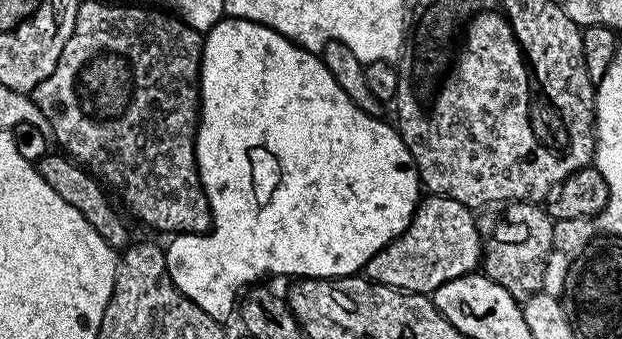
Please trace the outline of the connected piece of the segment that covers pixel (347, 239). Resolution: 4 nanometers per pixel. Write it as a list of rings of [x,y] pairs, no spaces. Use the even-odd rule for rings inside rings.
[[[225,16],[225,17],[224,17],[224,18],[223,18],[223,19],[221,19],[221,21],[220,21],[220,22],[219,22],[219,23],[218,23],[218,24],[217,24],[217,25],[216,25],[216,26],[215,26],[215,27],[214,27],[214,28],[212,28],[212,29],[210,29],[210,30],[208,30],[208,32],[207,32],[207,33],[205,33],[205,34],[203,34],[203,39],[204,39],[204,50],[203,50],[203,51],[202,51],[202,59],[201,59],[201,60],[200,60],[200,124],[199,124],[199,125],[197,125],[197,127],[196,127],[196,166],[197,166],[197,167],[198,167],[198,171],[199,171],[199,172],[200,172],[200,182],[201,182],[201,183],[202,183],[202,187],[203,187],[203,188],[204,188],[204,190],[205,190],[205,191],[206,191],[206,199],[207,199],[207,200],[208,200],[208,202],[209,202],[209,203],[210,203],[210,211],[211,211],[211,212],[212,212],[212,228],[211,228],[211,230],[210,230],[210,232],[209,232],[209,233],[208,233],[208,234],[207,234],[207,235],[205,235],[205,234],[202,234],[202,233],[181,233],[181,234],[179,234],[179,235],[176,235],[176,236],[173,236],[173,237],[172,237],[172,238],[171,238],[171,240],[169,240],[169,241],[172,241],[172,242],[170,242],[170,243],[169,243],[169,245],[166,245],[166,248],[165,248],[165,249],[164,249],[164,254],[165,254],[165,255],[166,255],[166,271],[170,271],[170,279],[174,279],[174,287],[178,287],[178,291],[182,291],[182,295],[186,295],[186,299],[190,299],[190,303],[198,303],[198,307],[202,307],[202,311],[206,311],[206,315],[210,315],[210,316],[211,316],[211,317],[212,317],[212,318],[214,318],[214,320],[215,320],[215,321],[219,321],[219,322],[221,322],[221,323],[224,323],[224,322],[227,322],[227,320],[226,320],[226,319],[227,319],[227,317],[228,317],[228,316],[230,316],[230,315],[231,315],[231,313],[232,313],[232,316],[233,316],[233,313],[234,313],[234,306],[235,306],[235,305],[236,305],[236,304],[237,304],[237,301],[238,301],[238,296],[237,296],[237,297],[236,297],[236,292],[238,292],[238,291],[239,291],[239,289],[240,289],[240,288],[242,288],[242,287],[243,287],[243,285],[248,285],[248,284],[249,284],[249,285],[248,285],[248,286],[251,286],[251,285],[252,285],[252,284],[253,284],[253,283],[256,283],[256,282],[252,282],[252,283],[251,283],[251,281],[256,281],[256,280],[258,280],[258,279],[259,279],[259,277],[288,277],[288,278],[287,278],[287,279],[303,279],[303,278],[306,278],[306,277],[327,277],[327,278],[329,278],[329,279],[339,279],[339,278],[342,278],[342,277],[354,277],[354,276],[357,276],[357,274],[359,274],[359,273],[360,273],[360,272],[361,272],[361,270],[363,270],[363,267],[364,267],[364,265],[365,265],[365,264],[366,264],[366,263],[367,263],[367,261],[368,261],[368,260],[369,260],[369,259],[371,259],[371,257],[373,257],[373,256],[374,256],[374,255],[378,255],[378,251],[382,251],[382,250],[383,250],[383,249],[384,249],[384,248],[386,248],[386,247],[387,247],[387,245],[389,245],[389,244],[390,244],[390,243],[391,243],[391,241],[393,241],[393,240],[394,240],[394,239],[398,239],[398,235],[402,235],[402,231],[406,231],[406,227],[407,227],[407,226],[408,226],[408,224],[409,224],[409,223],[410,223],[410,219],[411,219],[411,218],[412,218],[412,216],[413,216],[413,215],[414,215],[414,211],[415,211],[415,210],[416,210],[416,206],[417,206],[417,205],[419,205],[419,204],[420,204],[420,202],[421,202],[421,200],[422,200],[422,186],[421,186],[421,184],[420,184],[420,176],[419,176],[419,175],[418,175],[418,171],[417,171],[417,170],[416,170],[416,164],[415,164],[415,163],[414,163],[414,159],[413,159],[413,158],[412,158],[412,156],[411,156],[411,155],[410,155],[410,151],[409,151],[409,150],[408,150],[408,148],[407,148],[407,147],[406,147],[406,143],[405,143],[405,142],[404,142],[404,140],[402,140],[402,138],[401,138],[401,137],[400,137],[400,135],[399,135],[399,132],[397,132],[397,130],[396,130],[396,129],[395,129],[395,128],[393,128],[393,126],[392,126],[392,125],[391,125],[391,124],[389,124],[389,122],[388,122],[388,125],[389,125],[389,126],[388,126],[388,125],[387,125],[387,123],[386,123],[386,122],[384,122],[384,121],[379,121],[379,120],[380,120],[380,119],[381,119],[381,118],[380,118],[380,117],[379,117],[379,116],[376,116],[376,115],[373,115],[373,114],[371,114],[371,113],[367,113],[367,112],[366,112],[366,111],[362,111],[362,110],[361,110],[361,109],[359,109],[359,107],[358,107],[358,106],[357,106],[357,105],[355,105],[355,103],[353,103],[353,101],[352,101],[352,100],[351,100],[351,99],[350,99],[350,95],[346,95],[346,91],[342,91],[342,87],[338,87],[338,83],[334,83],[334,75],[330,75],[330,71],[326,71],[326,67],[325,67],[325,66],[324,66],[324,62],[323,62],[323,60],[321,60],[321,58],[320,58],[320,57],[319,57],[319,56],[317,56],[317,54],[315,54],[315,53],[310,53],[310,52],[308,52],[308,50],[307,50],[307,49],[304,49],[304,48],[302,48],[302,47],[301,47],[301,45],[297,45],[297,44],[296,44],[296,42],[295,42],[295,41],[292,41],[292,40],[290,40],[290,38],[289,38],[289,37],[283,37],[283,36],[282,36],[282,35],[281,35],[281,33],[279,33],[279,32],[278,32],[278,31],[274,31],[274,30],[273,30],[273,29],[271,29],[271,28],[270,28],[270,27],[266,27],[266,26],[265,26],[265,25],[259,25],[259,24],[258,24],[258,23],[254,23],[254,22],[253,22],[253,21],[247,21],[247,20],[246,20],[246,19],[238,19],[238,18],[237,18],[237,17],[230,17],[230,16]]]

